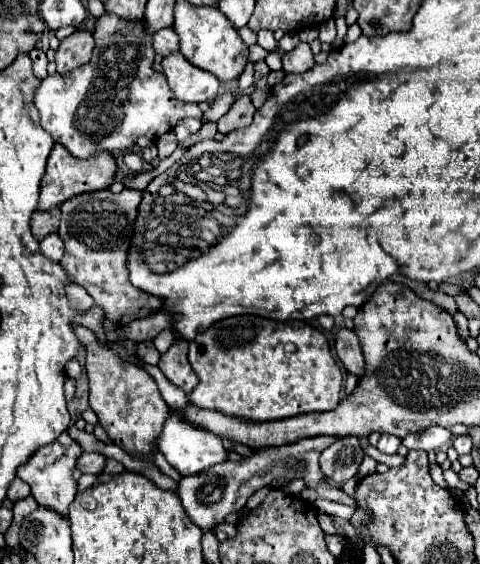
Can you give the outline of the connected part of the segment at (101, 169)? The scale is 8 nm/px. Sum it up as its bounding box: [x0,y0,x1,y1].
[38,144,116,210]

